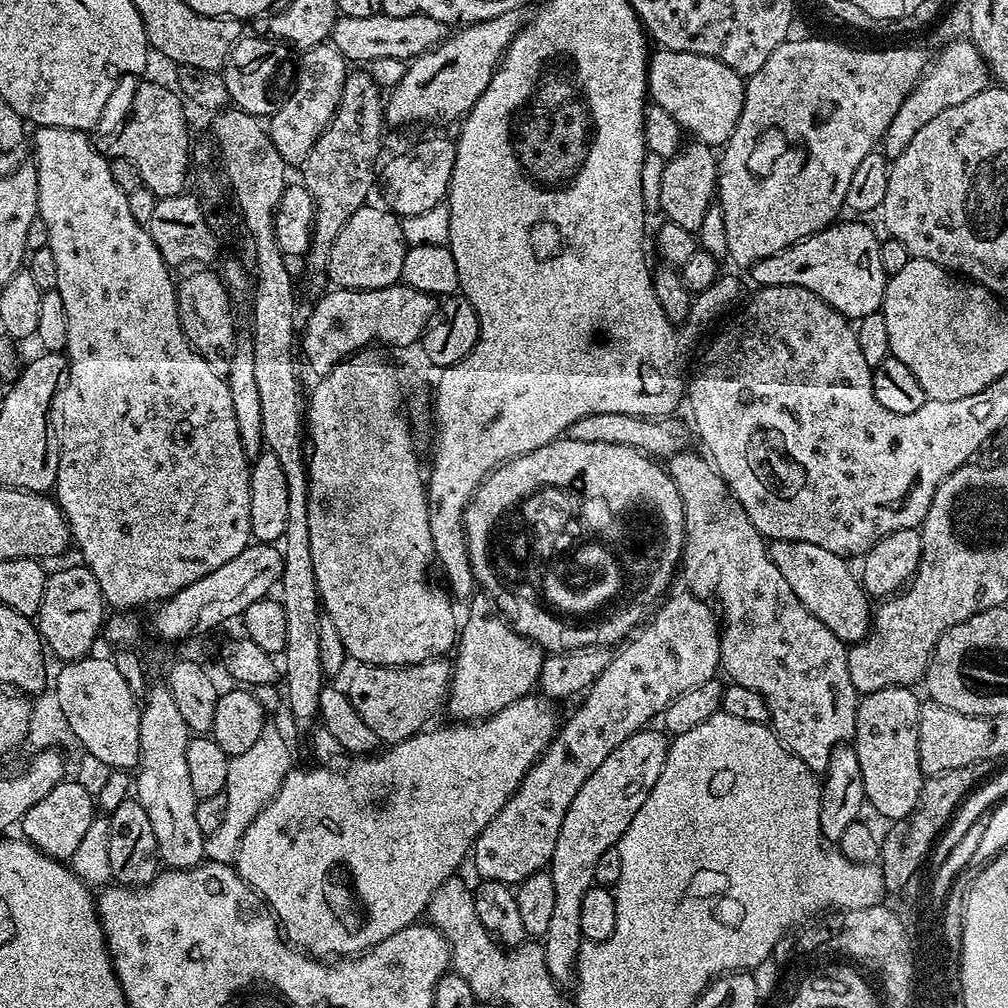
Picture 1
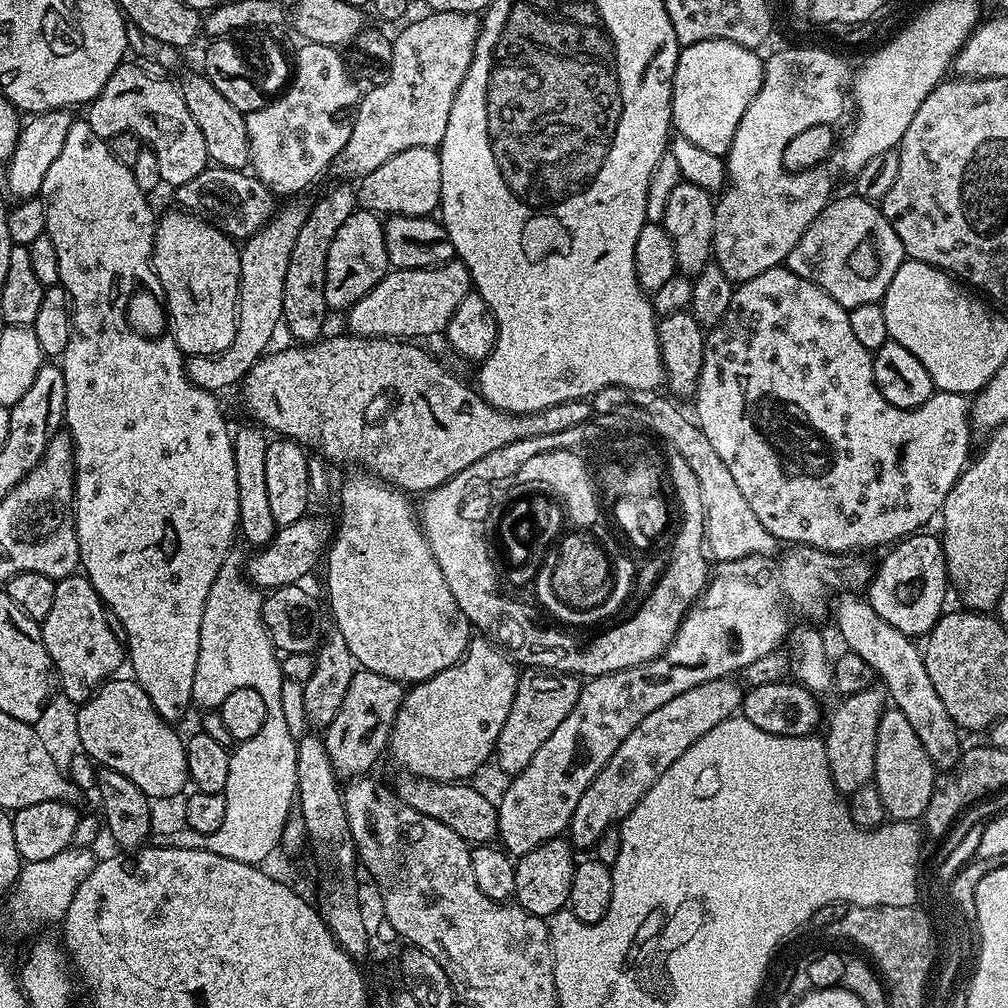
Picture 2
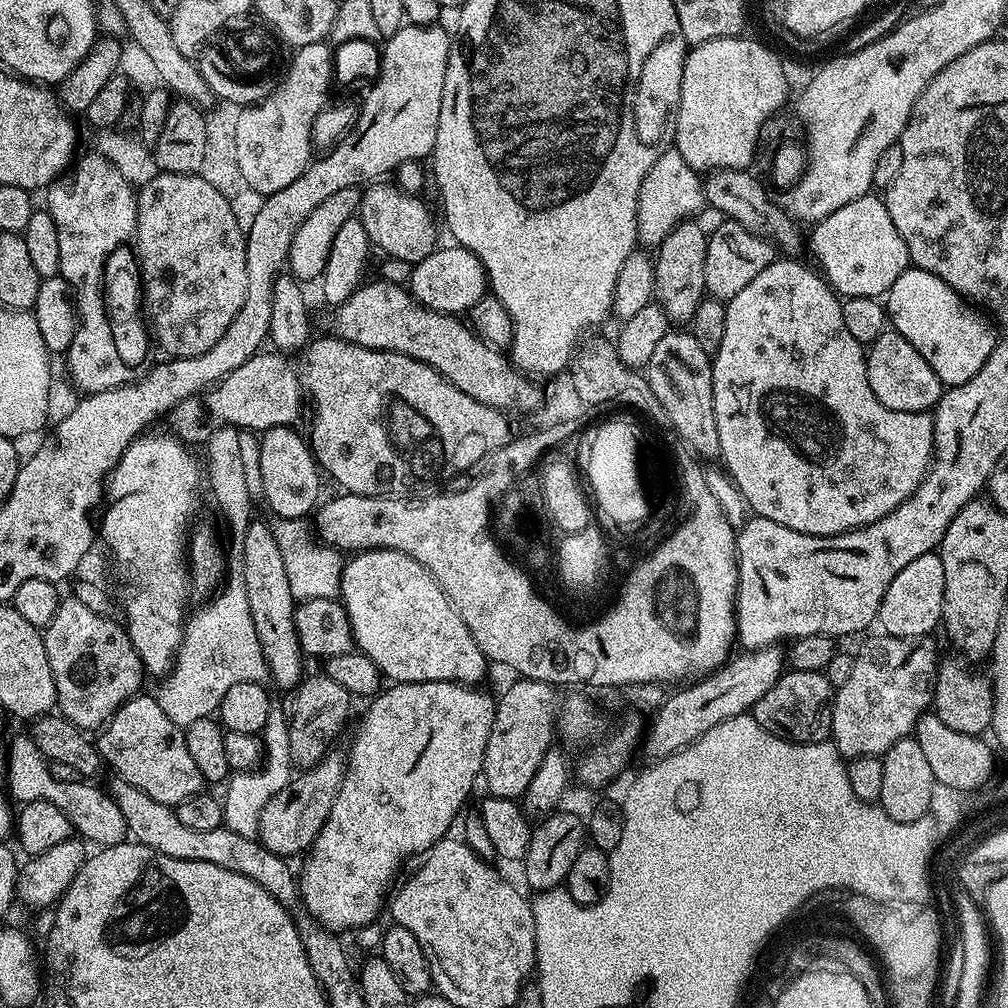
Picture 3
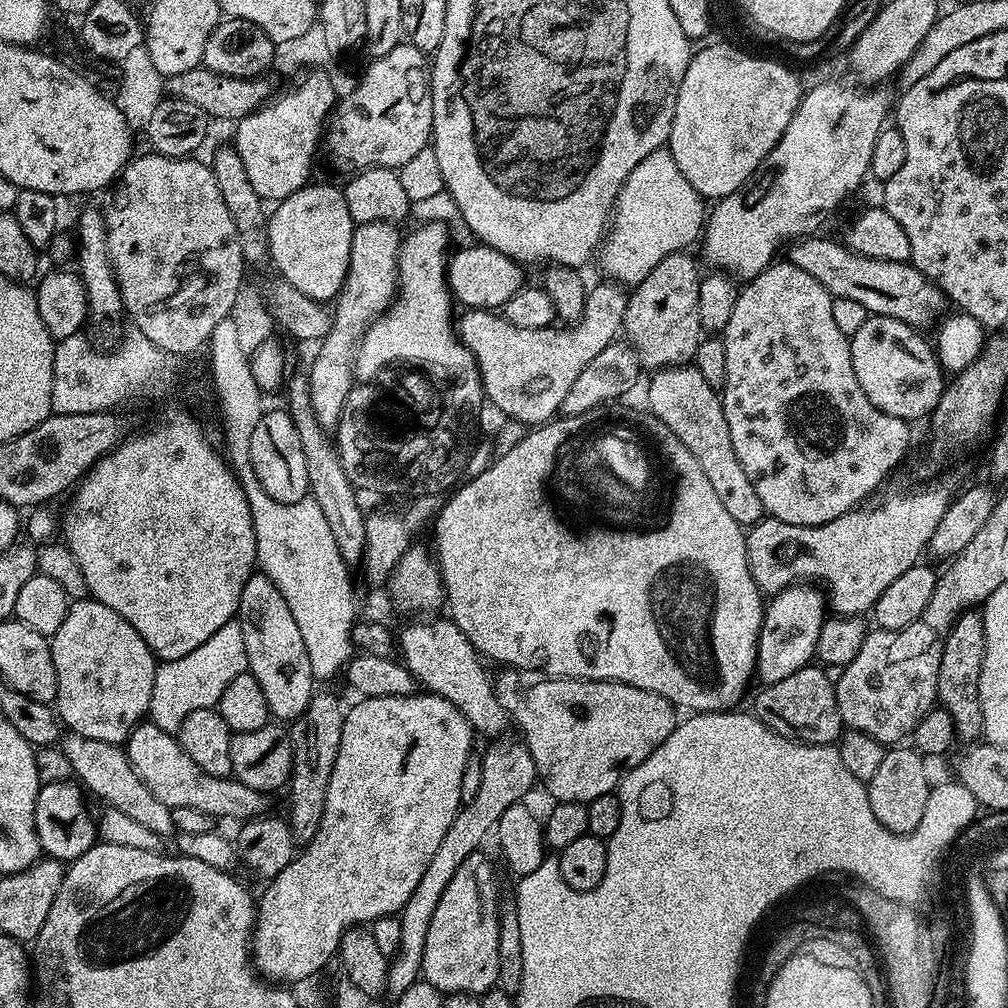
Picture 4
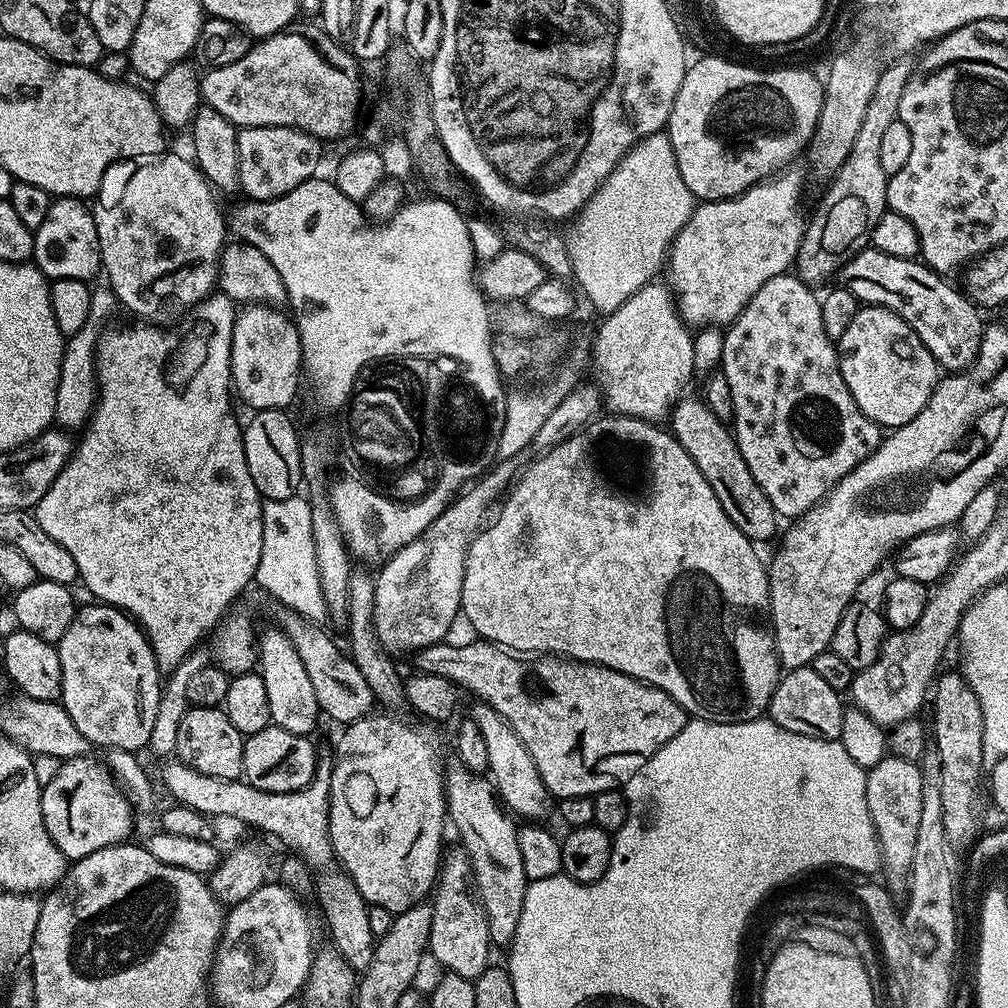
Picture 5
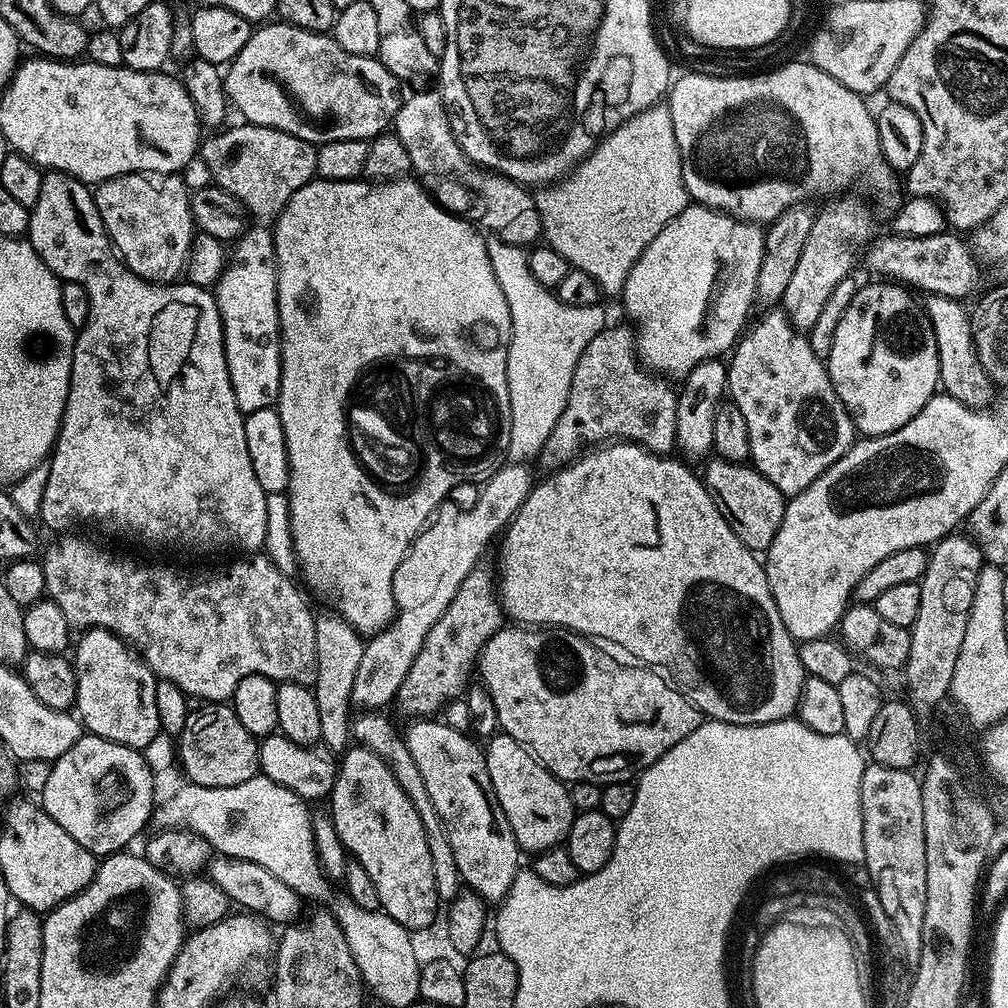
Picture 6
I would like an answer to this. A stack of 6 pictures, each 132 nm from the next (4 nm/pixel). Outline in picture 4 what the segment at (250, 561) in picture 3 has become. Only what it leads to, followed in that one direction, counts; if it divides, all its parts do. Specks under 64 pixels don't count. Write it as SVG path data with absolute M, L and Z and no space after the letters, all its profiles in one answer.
M260 570L253 571L242 590L238 623L242 630L242 642L246 642L248 671L258 678L258 686L262 686L262 694L266 694L269 713L277 721L295 721L306 710L314 695L310 658L302 642L302 633L286 606L286 599L282 598L274 582Z

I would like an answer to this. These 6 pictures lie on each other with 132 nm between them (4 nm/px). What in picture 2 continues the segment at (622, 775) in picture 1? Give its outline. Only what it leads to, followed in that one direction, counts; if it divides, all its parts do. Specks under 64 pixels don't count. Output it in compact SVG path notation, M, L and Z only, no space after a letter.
M725 678L694 686L694 690L686 690L686 694L678 694L678 698L670 698L666 706L658 706L658 710L646 714L646 718L626 734L622 746L614 750L610 762L606 762L594 782L586 786L582 798L578 798L570 825L573 849L595 849L598 838L623 822L630 810L638 806L646 790L650 790L650 786L654 786L654 782L658 782L658 778L662 778L662 774L666 774L666 770L674 766L674 762L678 762L678 758L682 758L698 738L702 738L702 734L714 730L718 722L729 720L741 711L745 689L734 681Z

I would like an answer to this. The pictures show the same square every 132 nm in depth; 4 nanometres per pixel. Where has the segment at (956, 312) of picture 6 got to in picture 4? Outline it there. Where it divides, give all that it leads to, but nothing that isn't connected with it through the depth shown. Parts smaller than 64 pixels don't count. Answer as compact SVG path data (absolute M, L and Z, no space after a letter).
M813 234L795 241L787 249L789 252L786 260L798 266L798 270L806 270L810 278L822 282L822 286L833 298L854 298L854 302L862 302L862 306L866 306L871 315L889 316L917 330L931 329L945 315L946 297L943 290L930 278L926 278L926 274L919 272L911 262L870 258L840 244L827 240L824 234Z

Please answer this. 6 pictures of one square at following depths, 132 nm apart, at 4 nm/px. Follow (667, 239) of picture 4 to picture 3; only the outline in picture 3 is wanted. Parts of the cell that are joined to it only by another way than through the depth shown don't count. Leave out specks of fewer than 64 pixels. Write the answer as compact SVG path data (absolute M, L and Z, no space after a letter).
M675 146L668 149L650 166L650 174L642 182L642 190L638 194L638 230L636 231L639 243L658 246L683 220L691 220L696 211L705 207L704 181L701 173L693 170L678 154Z

